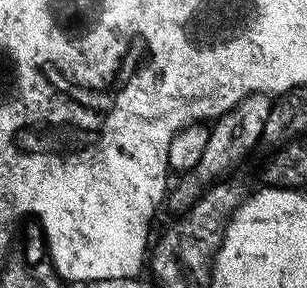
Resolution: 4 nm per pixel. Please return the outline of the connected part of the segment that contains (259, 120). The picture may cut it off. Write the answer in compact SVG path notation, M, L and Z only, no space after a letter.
M252 94L247 96L235 108L228 110L224 116L216 119L212 123L207 145L203 151L203 157L199 159L199 164L195 164L193 170L184 175L185 178L177 187L172 187L167 198L167 206L176 212L184 212L213 185L214 182L224 179L253 149L257 142L263 139L263 128L267 124L267 116L271 102L264 94Z

